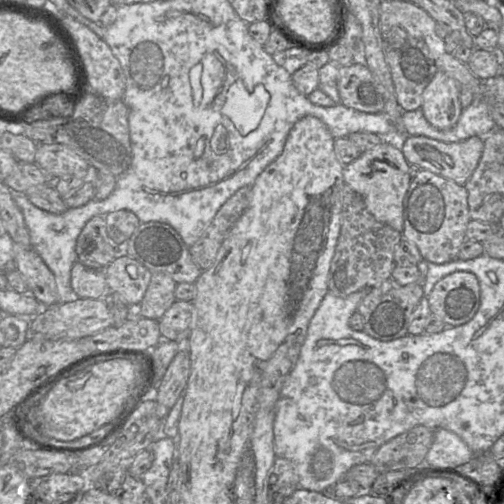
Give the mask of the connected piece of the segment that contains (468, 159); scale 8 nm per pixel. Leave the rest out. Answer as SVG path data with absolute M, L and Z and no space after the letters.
M406 136L402 153L410 165L451 179L464 185L476 169L484 149L484 137L472 136L459 142L444 142L426 136Z

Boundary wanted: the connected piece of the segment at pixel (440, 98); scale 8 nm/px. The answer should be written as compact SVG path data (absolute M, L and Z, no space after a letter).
M438 72L424 89L421 110L434 128L448 130L459 120L463 111L459 99L460 88L455 79Z

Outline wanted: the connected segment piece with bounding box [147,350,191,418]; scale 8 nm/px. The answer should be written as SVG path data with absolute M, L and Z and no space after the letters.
M178 351L169 364L162 380L147 398L157 401L158 417L165 418L181 394L190 375L191 358L188 351Z

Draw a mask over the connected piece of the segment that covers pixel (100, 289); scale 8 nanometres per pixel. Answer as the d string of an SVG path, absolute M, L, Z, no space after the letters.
M79 262L72 266L70 284L81 299L101 299L108 292L104 270L93 270Z

